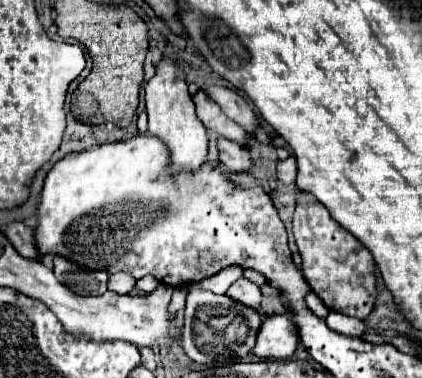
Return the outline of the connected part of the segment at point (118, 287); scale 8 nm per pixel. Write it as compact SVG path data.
M112 274L108 280L108 290L114 290L118 294L128 294L134 288L136 280L130 274Z

